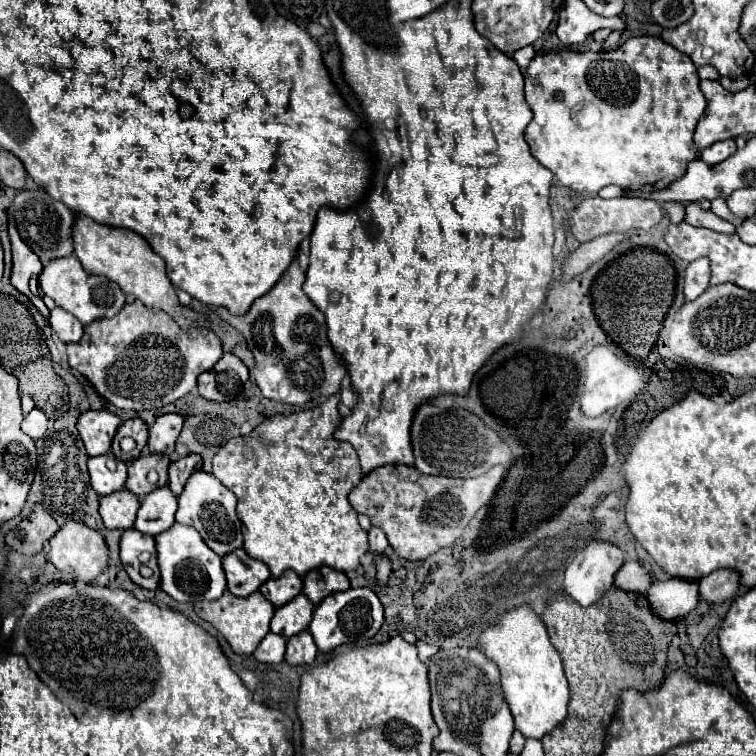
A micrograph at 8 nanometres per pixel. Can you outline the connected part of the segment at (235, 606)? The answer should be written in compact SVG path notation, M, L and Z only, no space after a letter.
M225 591L225 595L221 599L213 601L213 603L205 603L205 601L197 603L195 605L195 613L203 621L211 623L229 641L229 645L233 647L235 653L251 655L257 649L257 645L261 643L261 639L269 633L269 623L271 623L273 615L275 615L275 607L259 591L249 595L249 597L245 597L245 599L235 597L229 591Z

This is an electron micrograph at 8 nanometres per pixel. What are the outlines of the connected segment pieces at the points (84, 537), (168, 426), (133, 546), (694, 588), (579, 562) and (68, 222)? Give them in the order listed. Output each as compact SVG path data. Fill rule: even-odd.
M69 521L65 523L51 539L49 539L49 559L51 563L59 569L69 573L75 581L85 581L91 583L99 577L99 573L103 571L103 567L107 565L107 543L103 539L103 535L83 523L77 521Z
M177 413L157 417L155 423L149 427L149 453L167 455L169 459L173 459L181 425L183 425L183 417Z
M135 529L125 531L125 535L121 539L121 563L123 563L125 571L129 573L133 583L137 583L139 587L159 589L161 577L159 577L159 567L157 567L155 559L151 559L147 563L147 567L153 571L153 575L151 577L143 577L141 575L141 563L137 559L141 551L151 551L151 555L155 555L155 541L149 535L141 535Z
M667 579L653 581L647 591L647 599L661 619L681 619L693 611L701 599L699 583L687 579Z
M591 539L581 551L577 551L575 559L567 567L565 581L563 581L563 591L569 597L573 597L579 605L589 607L613 585L613 577L621 569L621 565L623 565L623 551L617 545L613 545L609 541Z
M43 189L39 191L19 191L13 203L13 217L17 231L21 239L31 247L33 253L41 259L45 265L47 261L59 259L59 257L71 257L75 253L73 247L73 225L77 219L77 213L73 213L69 207L65 207L61 201L55 201L51 195L47 195Z

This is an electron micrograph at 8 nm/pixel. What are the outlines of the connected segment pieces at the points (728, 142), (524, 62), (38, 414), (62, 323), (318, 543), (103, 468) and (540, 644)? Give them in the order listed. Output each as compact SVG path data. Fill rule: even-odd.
M725 139L725 141L717 141L713 143L709 149L705 149L701 153L701 159L709 165L717 165L721 161L725 161L729 155L733 155L737 151L737 145L735 145L735 139Z
M529 45L529 47L523 47L521 51L517 51L517 53L513 55L513 59L517 61L517 65L519 65L521 69L525 69L533 57L535 57L535 49L533 49L533 45Z
M33 409L29 415L25 415L25 419L23 419L23 423L21 423L21 429L23 429L23 433L27 433L29 437L33 437L33 439L39 439L39 437L43 437L45 435L45 431L47 431L47 415L41 411L41 409Z
M55 307L51 311L49 325L63 343L77 343L83 335L83 325L77 323L77 319L73 319L73 315L69 315L67 311L61 311L59 307Z
M339 393L327 397L317 409L267 417L249 435L227 441L213 457L213 475L237 495L237 515L245 541L243 549L253 559L263 561L273 577L281 577L287 569L303 577L323 565L349 573L361 565L361 557L369 551L367 531L361 529L357 511L349 503L349 493L363 479L363 471L355 449L345 441L337 441L333 435L343 421L337 405Z
M113 453L89 457L87 461L91 485L97 495L111 495L125 487L127 465L121 463Z
M519 605L499 613L495 623L479 635L479 649L499 667L501 691L511 707L515 727L525 737L541 739L551 731L551 727L557 727L561 721L565 721L569 689L563 675L561 657L549 641L541 617L529 605Z

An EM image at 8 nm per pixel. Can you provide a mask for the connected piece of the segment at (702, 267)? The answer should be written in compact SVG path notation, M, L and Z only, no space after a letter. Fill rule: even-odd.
M699 257L699 259L691 261L685 271L685 297L689 301L697 299L709 287L709 279L711 279L709 259Z

